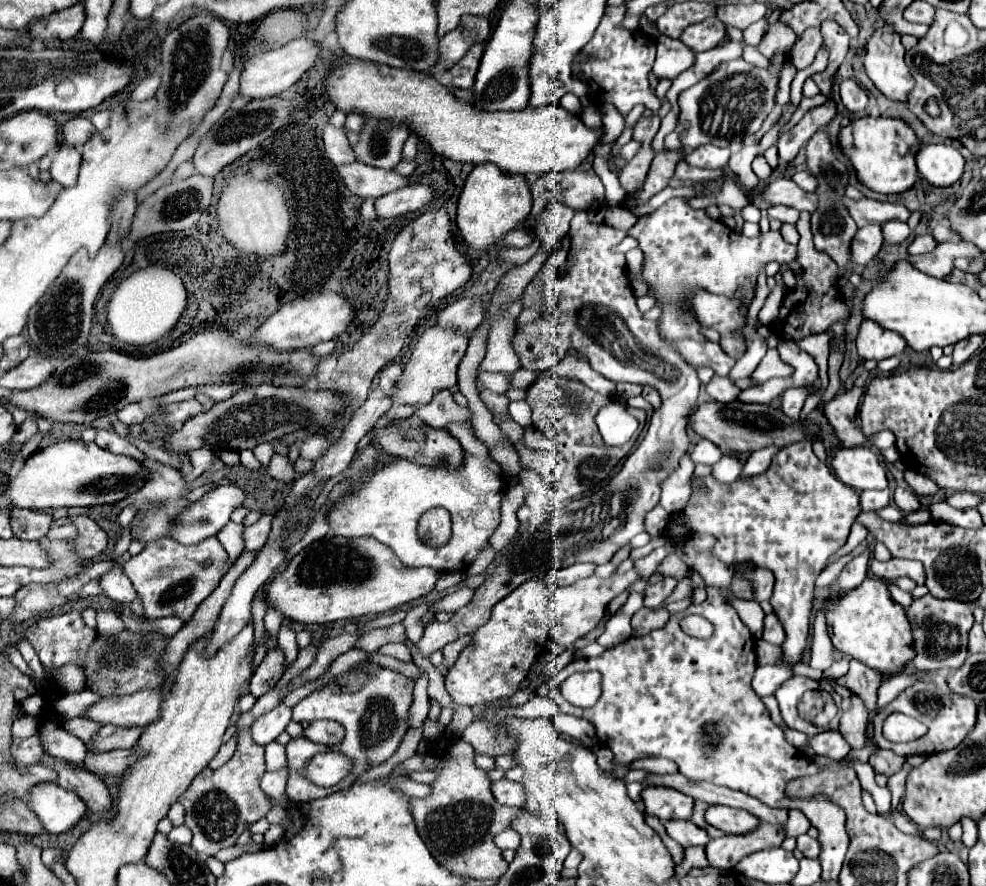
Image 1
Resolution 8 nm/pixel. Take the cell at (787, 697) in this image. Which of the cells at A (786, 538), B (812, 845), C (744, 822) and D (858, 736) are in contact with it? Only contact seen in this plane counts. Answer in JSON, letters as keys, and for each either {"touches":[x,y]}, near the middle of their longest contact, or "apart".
{"A":{"touches":[783,684]},"B":"apart","C":"apart","D":{"touches":[840,720]}}

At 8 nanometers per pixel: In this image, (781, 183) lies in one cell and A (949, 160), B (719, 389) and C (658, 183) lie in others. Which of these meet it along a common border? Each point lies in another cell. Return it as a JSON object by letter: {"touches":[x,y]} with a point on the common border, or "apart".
{"A":"apart","B":"apart","C":"apart"}

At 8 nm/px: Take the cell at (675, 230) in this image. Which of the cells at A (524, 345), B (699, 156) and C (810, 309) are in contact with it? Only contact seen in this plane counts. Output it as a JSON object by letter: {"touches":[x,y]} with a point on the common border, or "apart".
{"A":{"touches":[673,348]},"B":"apart","C":{"touches":[797,252]}}

